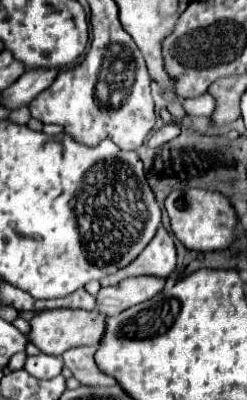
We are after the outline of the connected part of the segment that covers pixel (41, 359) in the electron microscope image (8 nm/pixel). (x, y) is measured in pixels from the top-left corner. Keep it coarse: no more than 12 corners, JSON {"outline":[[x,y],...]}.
{"outline":[[49,354],[27,356],[23,368],[37,378],[55,378],[63,360]]}

